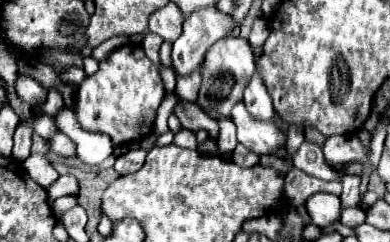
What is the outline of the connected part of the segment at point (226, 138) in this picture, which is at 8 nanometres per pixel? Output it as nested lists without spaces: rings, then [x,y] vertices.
[[[218,120],[218,124],[220,124],[220,136],[216,140],[218,140],[220,152],[234,150],[238,140],[236,140],[236,128],[234,128],[232,120]]]

